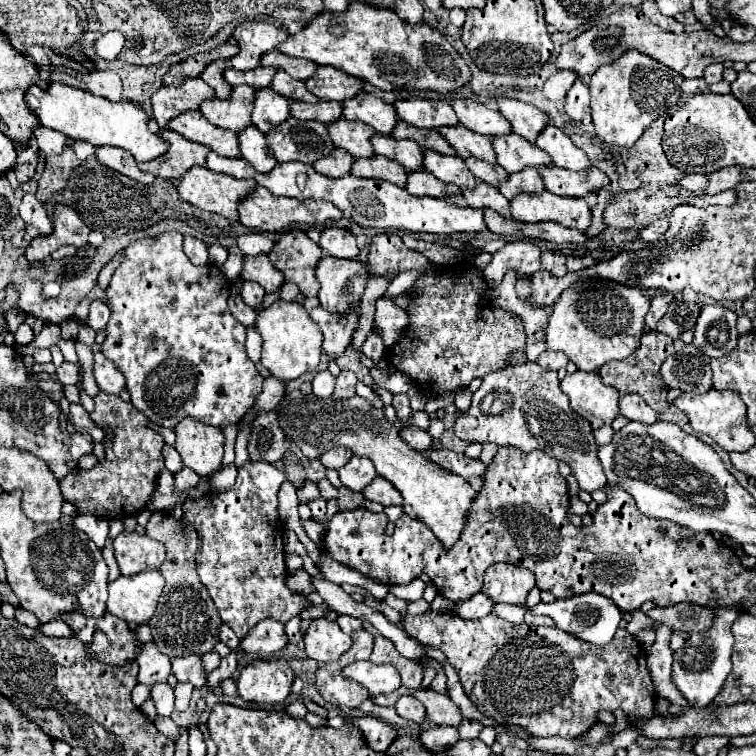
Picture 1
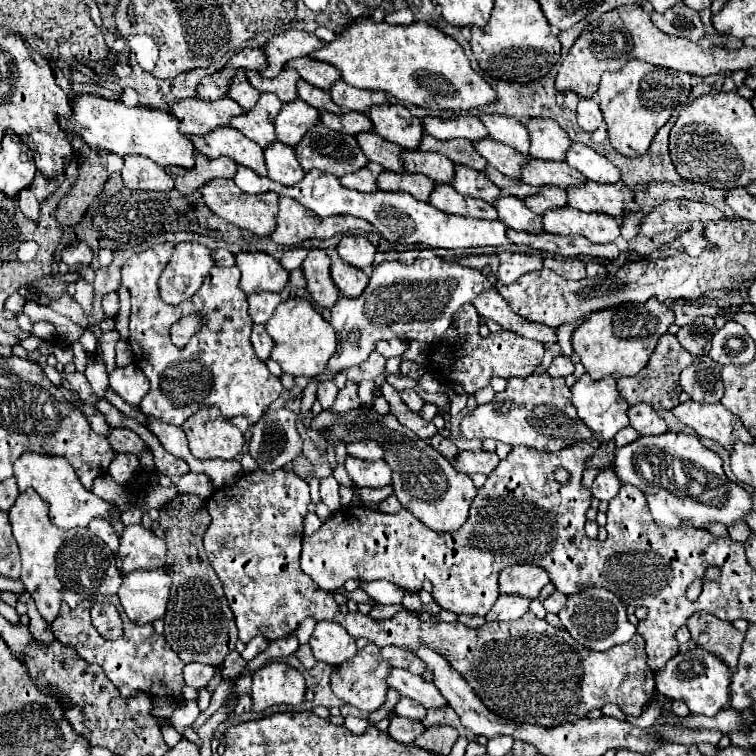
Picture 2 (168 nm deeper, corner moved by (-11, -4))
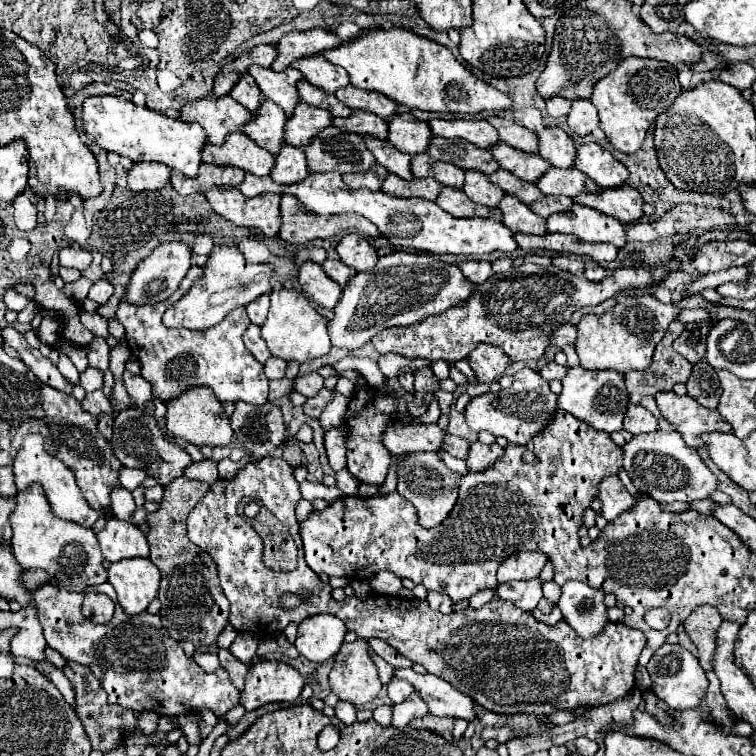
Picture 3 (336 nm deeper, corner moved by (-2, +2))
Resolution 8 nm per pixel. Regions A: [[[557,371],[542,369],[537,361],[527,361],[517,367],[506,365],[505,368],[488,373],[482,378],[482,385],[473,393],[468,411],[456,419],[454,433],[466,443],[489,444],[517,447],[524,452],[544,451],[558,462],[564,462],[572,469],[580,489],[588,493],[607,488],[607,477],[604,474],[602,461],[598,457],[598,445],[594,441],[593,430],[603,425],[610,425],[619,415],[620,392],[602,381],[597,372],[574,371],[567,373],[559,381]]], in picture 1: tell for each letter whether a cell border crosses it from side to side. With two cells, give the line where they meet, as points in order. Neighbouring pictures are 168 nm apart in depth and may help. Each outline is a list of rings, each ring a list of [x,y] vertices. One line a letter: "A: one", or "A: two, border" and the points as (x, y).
A: two, border (561, 382), (559, 384), (560, 388), (567, 397), (569, 406), (583, 417), (593, 429)

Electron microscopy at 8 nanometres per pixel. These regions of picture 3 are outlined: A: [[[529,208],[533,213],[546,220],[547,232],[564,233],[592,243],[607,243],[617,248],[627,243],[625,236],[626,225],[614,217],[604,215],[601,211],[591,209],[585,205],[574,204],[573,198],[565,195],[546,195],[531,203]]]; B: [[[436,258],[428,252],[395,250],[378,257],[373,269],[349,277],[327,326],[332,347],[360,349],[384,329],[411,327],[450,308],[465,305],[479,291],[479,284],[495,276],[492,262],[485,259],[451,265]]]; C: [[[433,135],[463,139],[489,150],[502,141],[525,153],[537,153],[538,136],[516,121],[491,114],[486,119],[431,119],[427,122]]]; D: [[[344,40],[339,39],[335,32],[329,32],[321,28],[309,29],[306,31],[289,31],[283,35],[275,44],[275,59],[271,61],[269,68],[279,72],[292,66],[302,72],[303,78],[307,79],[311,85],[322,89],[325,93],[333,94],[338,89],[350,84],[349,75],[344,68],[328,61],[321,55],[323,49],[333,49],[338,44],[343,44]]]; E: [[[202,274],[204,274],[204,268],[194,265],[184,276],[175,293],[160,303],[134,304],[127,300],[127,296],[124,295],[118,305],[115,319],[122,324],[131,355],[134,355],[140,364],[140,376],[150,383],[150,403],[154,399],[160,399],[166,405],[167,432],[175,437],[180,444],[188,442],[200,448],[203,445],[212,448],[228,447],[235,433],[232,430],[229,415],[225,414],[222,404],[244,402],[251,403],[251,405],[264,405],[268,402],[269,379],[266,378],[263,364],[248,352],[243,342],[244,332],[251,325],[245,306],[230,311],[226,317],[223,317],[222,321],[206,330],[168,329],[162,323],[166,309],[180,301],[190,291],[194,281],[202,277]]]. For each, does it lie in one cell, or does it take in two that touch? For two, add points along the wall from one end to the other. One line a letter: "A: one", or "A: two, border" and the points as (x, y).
A: two, border (574, 205), (563, 212), (554, 212), (546, 219)
B: two, border (457, 264), (461, 272), (469, 280), (478, 284)
C: two, border (485, 119), (497, 133), (499, 140)
D: two, border (320, 54), (301, 56), (294, 59), (290, 63), (291, 65)
E: two, border (222, 403), (206, 386), (201, 386), (188, 389), (179, 396), (175, 396), (166, 405)

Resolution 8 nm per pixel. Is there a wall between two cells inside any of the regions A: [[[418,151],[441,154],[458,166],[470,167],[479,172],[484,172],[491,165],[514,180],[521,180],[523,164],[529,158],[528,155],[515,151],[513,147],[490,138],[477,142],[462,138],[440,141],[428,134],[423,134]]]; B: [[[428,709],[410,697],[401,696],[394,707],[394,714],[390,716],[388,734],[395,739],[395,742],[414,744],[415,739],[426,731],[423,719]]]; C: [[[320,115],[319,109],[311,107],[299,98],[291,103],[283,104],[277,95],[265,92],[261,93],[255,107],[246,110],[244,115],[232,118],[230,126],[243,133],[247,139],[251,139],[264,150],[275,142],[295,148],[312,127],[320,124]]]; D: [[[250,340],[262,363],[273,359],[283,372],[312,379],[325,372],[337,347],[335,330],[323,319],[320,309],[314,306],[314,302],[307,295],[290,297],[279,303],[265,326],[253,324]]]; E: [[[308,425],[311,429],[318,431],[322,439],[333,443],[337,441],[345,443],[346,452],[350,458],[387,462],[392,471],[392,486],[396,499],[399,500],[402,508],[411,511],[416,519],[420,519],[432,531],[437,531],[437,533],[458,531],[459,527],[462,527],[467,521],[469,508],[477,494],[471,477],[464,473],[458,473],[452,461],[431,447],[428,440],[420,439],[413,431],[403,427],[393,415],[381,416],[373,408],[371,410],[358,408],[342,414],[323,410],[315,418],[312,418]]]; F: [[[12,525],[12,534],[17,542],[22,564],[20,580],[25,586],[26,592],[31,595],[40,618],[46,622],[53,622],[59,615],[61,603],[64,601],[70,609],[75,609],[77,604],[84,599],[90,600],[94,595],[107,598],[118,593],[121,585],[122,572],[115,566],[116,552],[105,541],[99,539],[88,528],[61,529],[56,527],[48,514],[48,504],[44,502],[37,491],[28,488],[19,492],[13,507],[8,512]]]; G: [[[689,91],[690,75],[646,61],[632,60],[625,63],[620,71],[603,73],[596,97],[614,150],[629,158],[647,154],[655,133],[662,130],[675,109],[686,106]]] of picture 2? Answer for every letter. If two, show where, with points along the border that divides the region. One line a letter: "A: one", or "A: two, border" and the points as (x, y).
A: two, border (473, 142), (474, 148), (489, 164)
B: two, border (393, 714), (408, 717), (422, 720)
C: two, border (283, 104), (274, 119), (274, 133), (278, 141)
D: two, border (265, 326), (266, 332), (275, 343), (271, 349), (270, 358)
E: two, border (346, 444), (362, 438), (373, 438), (382, 445), (384, 459)
F: one
G: one

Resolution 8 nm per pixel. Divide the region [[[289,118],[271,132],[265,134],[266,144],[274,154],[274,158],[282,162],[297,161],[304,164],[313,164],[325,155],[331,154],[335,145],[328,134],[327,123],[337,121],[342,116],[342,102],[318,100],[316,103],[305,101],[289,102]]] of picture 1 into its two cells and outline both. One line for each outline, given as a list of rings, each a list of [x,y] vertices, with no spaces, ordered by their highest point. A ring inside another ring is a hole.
[[[318,100],[316,103],[290,101],[289,109],[289,117],[325,124],[337,121],[342,116],[342,102],[339,101]]]
[[[293,117],[279,123],[265,134],[265,139],[279,163],[297,161],[313,164],[335,148],[325,123]]]

